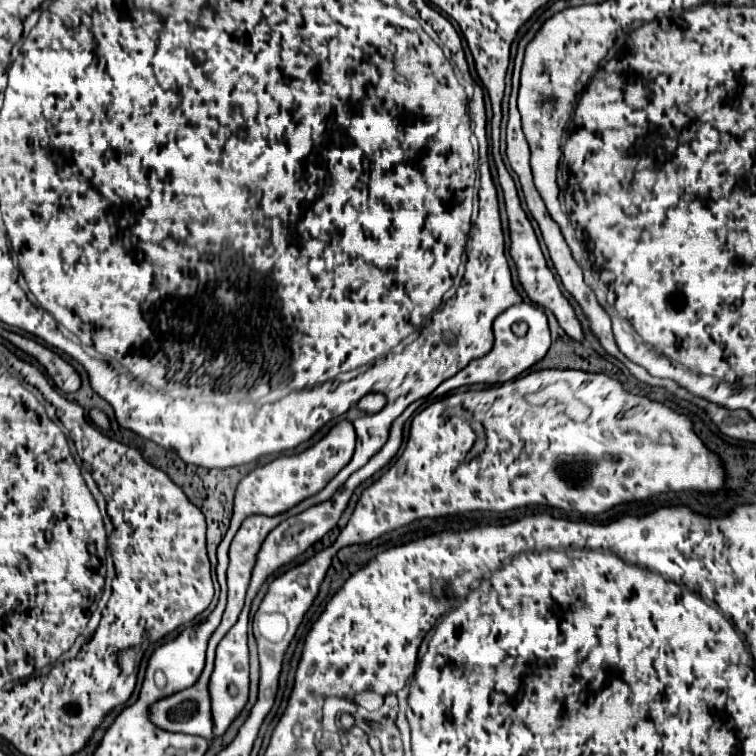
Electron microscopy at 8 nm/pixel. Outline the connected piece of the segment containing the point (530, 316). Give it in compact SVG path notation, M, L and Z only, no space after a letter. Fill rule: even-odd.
M520 302L516 306L510 306L506 312L502 312L496 320L494 320L494 348L490 354L472 360L464 370L460 370L456 376L444 380L432 393L431 398L438 399L445 394L454 391L454 388L460 386L470 386L470 384L500 384L500 382L508 382L516 376L520 376L524 370L528 370L532 364L536 364L538 360L542 360L550 348L550 330L548 330L548 318L546 314L532 304ZM514 322L526 322L528 324L528 332L526 336L516 336L512 332L512 324Z

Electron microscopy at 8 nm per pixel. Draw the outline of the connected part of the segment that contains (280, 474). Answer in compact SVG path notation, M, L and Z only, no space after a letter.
M348 420L338 422L336 426L330 428L330 432L318 440L314 446L306 448L300 454L292 454L292 456L280 456L256 470L252 470L248 476L242 478L242 482L236 488L236 498L234 498L234 514L230 520L230 528L224 536L224 540L218 546L218 566L216 566L216 574L218 580L226 580L226 552L228 552L228 544L232 540L232 536L236 534L240 522L248 516L248 514L266 514L266 516L276 516L280 512L284 512L284 506L294 506L298 502L302 502L304 498L310 498L314 494L318 494L352 458L354 454L354 426Z

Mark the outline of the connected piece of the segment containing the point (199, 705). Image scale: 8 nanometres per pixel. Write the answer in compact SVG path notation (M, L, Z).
M218 636L210 638L206 668L194 686L190 686L188 690L180 690L168 698L162 698L160 702L156 702L152 706L152 720L154 720L154 724L158 724L158 728L164 728L168 732L182 732L182 734L194 734L194 736L210 738L210 734L212 734L212 704L210 704L208 682L210 682L210 674L214 670L214 650L216 650L218 642L220 642Z

